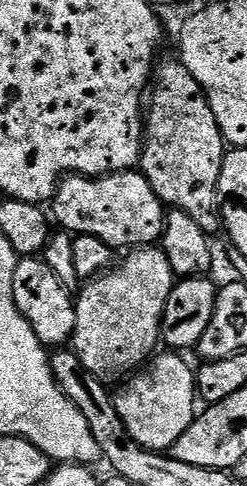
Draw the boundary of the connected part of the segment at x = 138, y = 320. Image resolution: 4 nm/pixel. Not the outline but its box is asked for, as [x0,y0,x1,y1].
[70,247,174,382]

